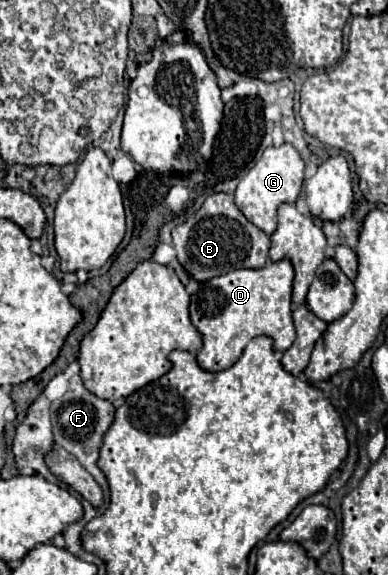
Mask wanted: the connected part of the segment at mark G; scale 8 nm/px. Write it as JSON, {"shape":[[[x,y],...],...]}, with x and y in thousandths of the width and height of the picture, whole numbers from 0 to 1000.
{"shape":[[[727,250],[716,257],[696,254],[680,261],[675,273],[639,296],[639,303],[619,313],[603,344],[619,369],[675,403],[691,410],[711,400],[711,365],[722,355],[758,355],[784,317],[784,282],[773,268],[747,250]]]}

